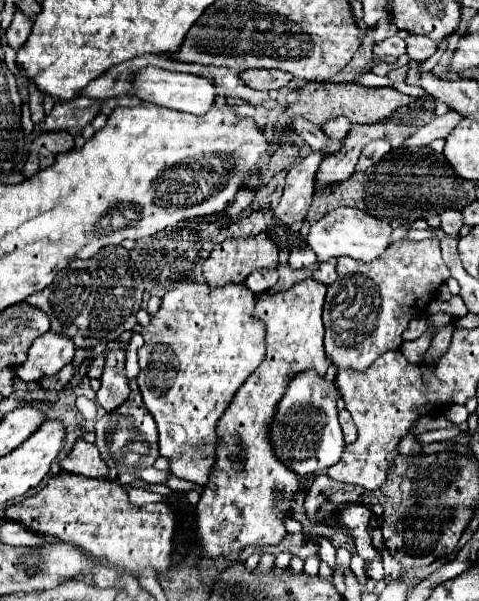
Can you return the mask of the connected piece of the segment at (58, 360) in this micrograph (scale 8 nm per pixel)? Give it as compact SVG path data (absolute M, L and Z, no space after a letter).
M46 332L34 340L26 362L16 368L16 374L24 382L38 380L40 374L54 374L74 358L74 352L76 346L72 338L58 332Z

